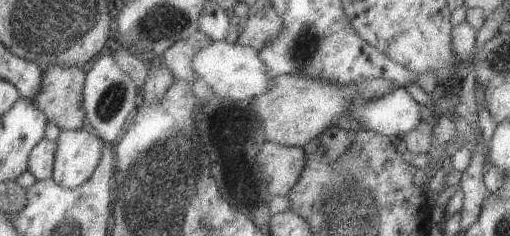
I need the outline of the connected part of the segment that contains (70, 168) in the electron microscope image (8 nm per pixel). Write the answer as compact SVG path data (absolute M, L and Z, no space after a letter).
M71 130L62 132L57 145L53 179L64 188L83 186L103 160L103 140L92 130Z

